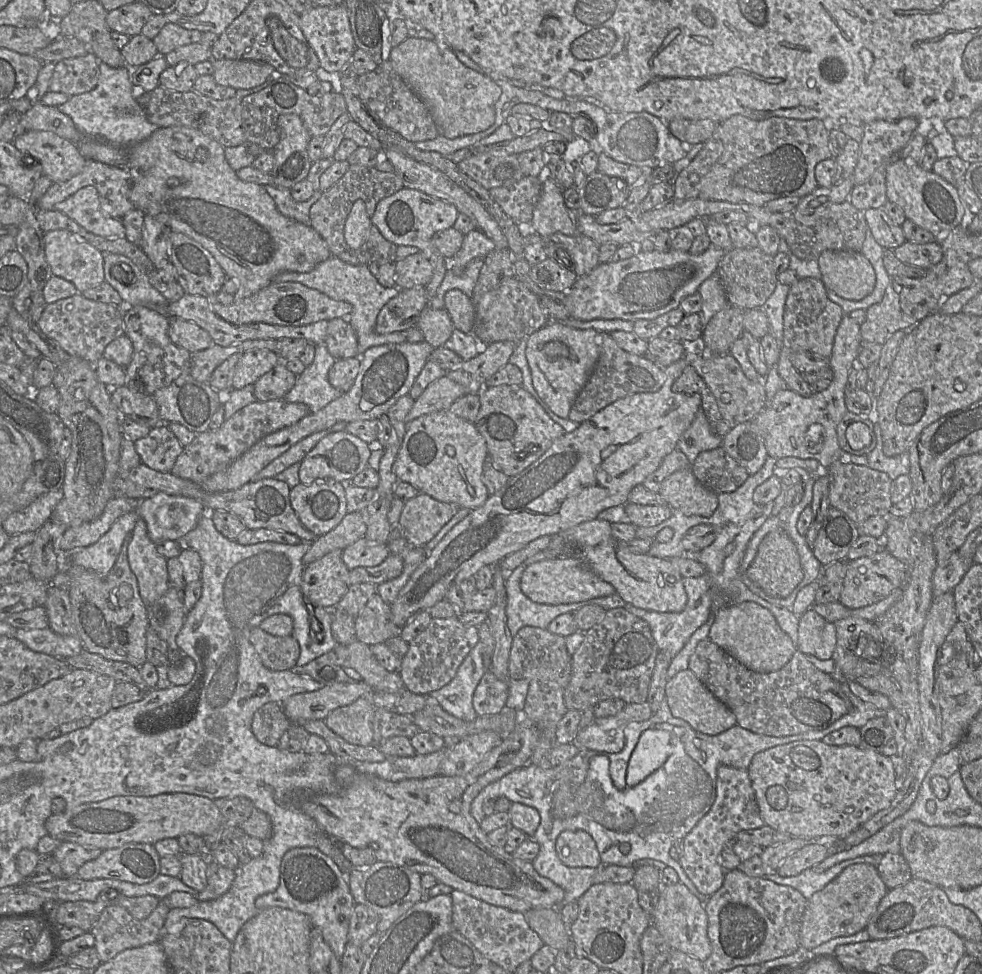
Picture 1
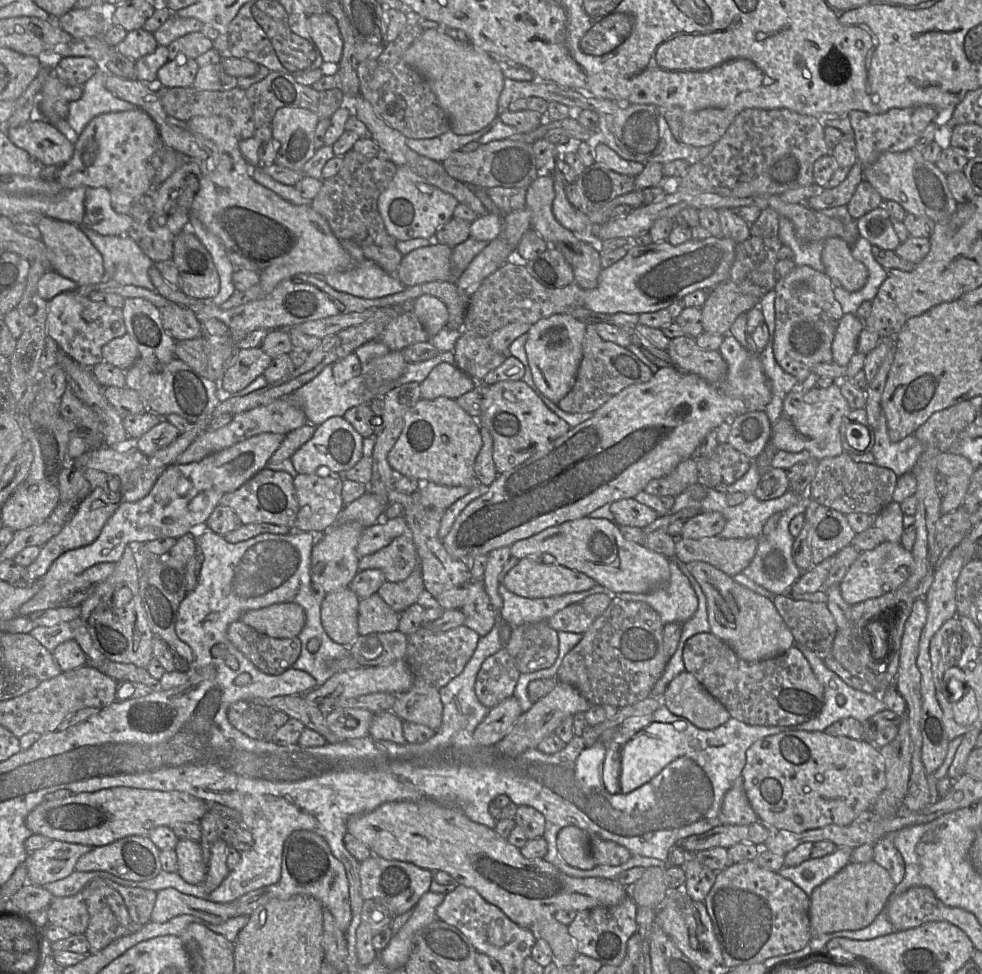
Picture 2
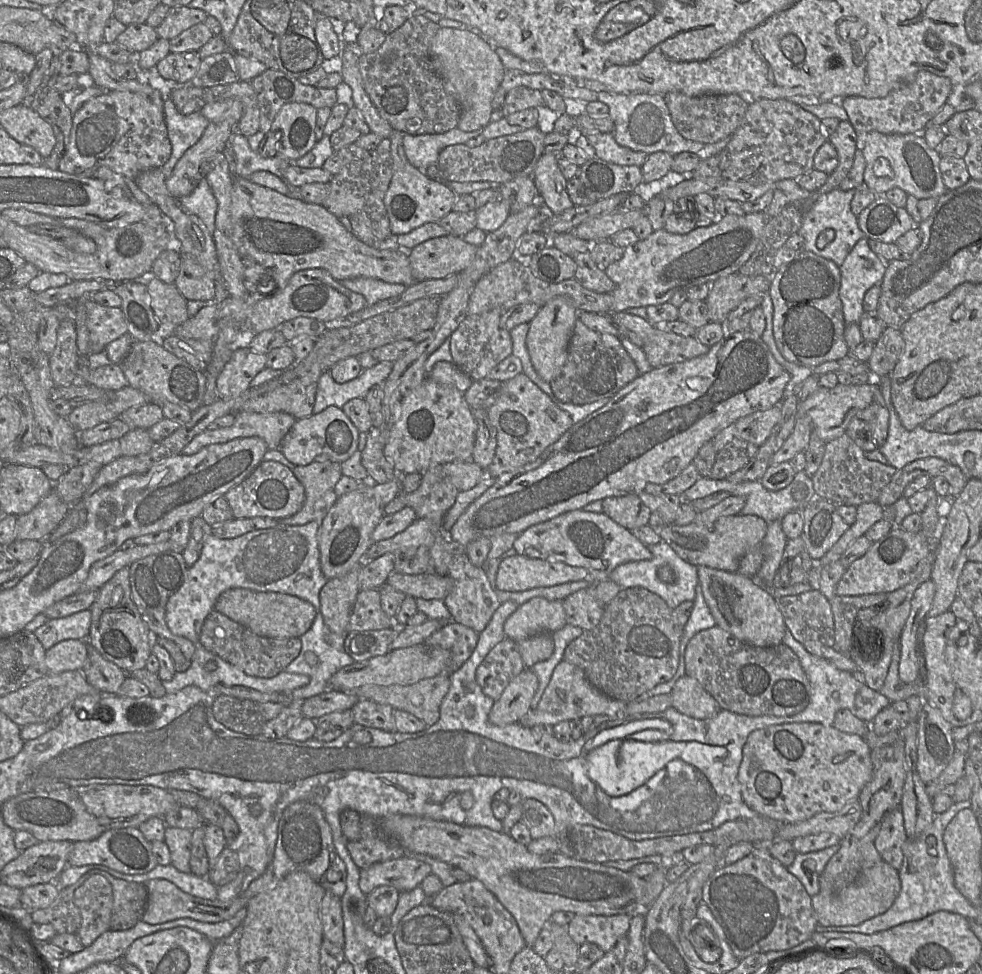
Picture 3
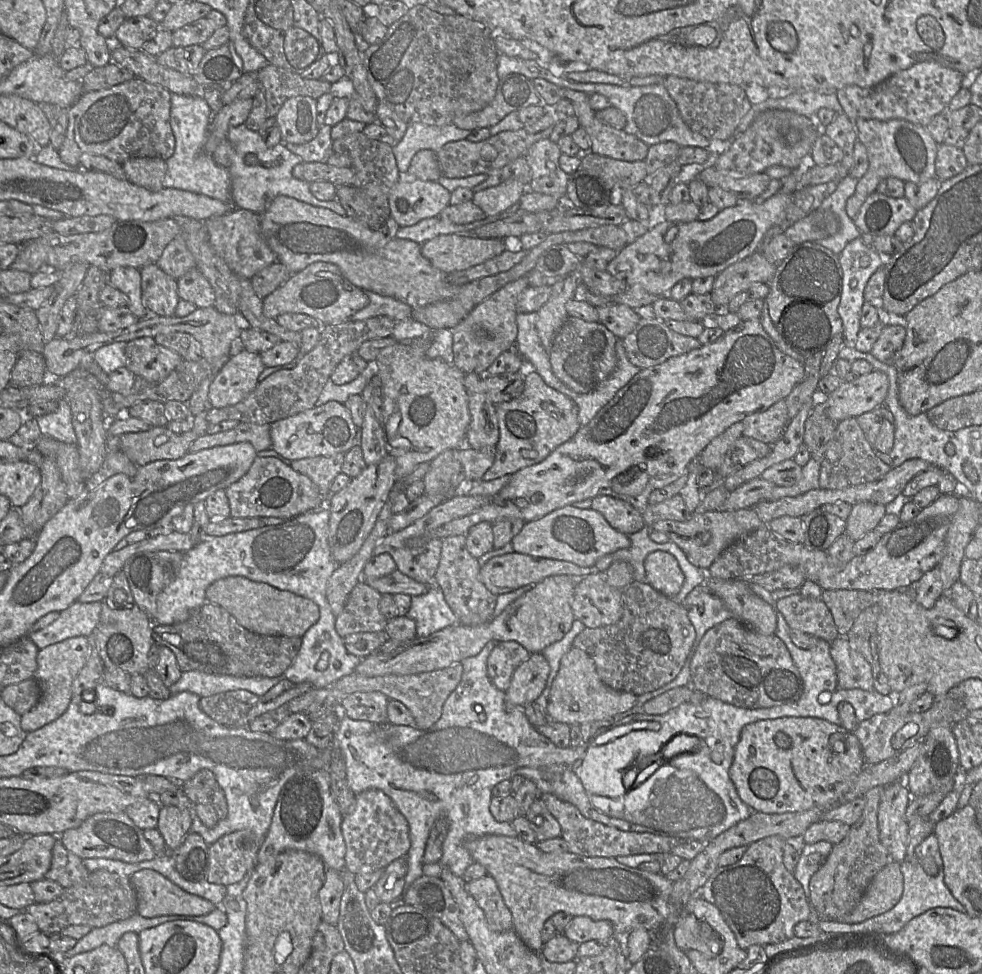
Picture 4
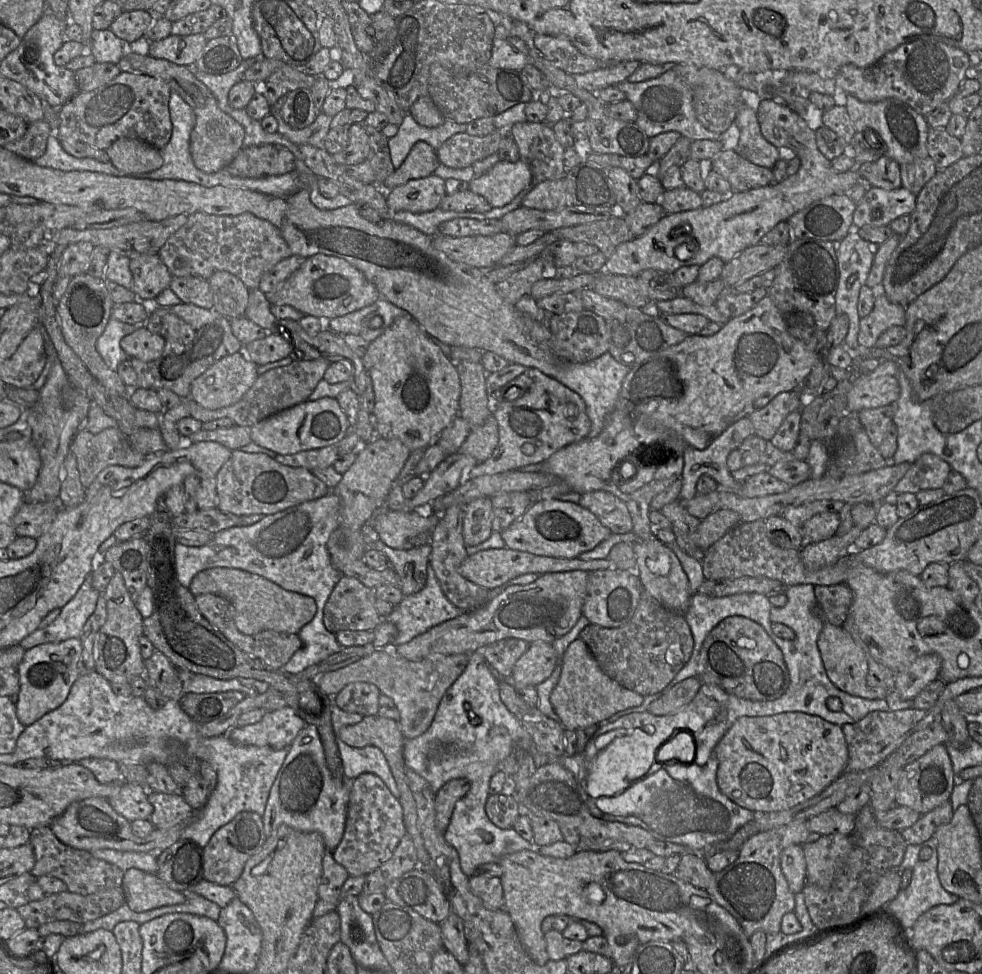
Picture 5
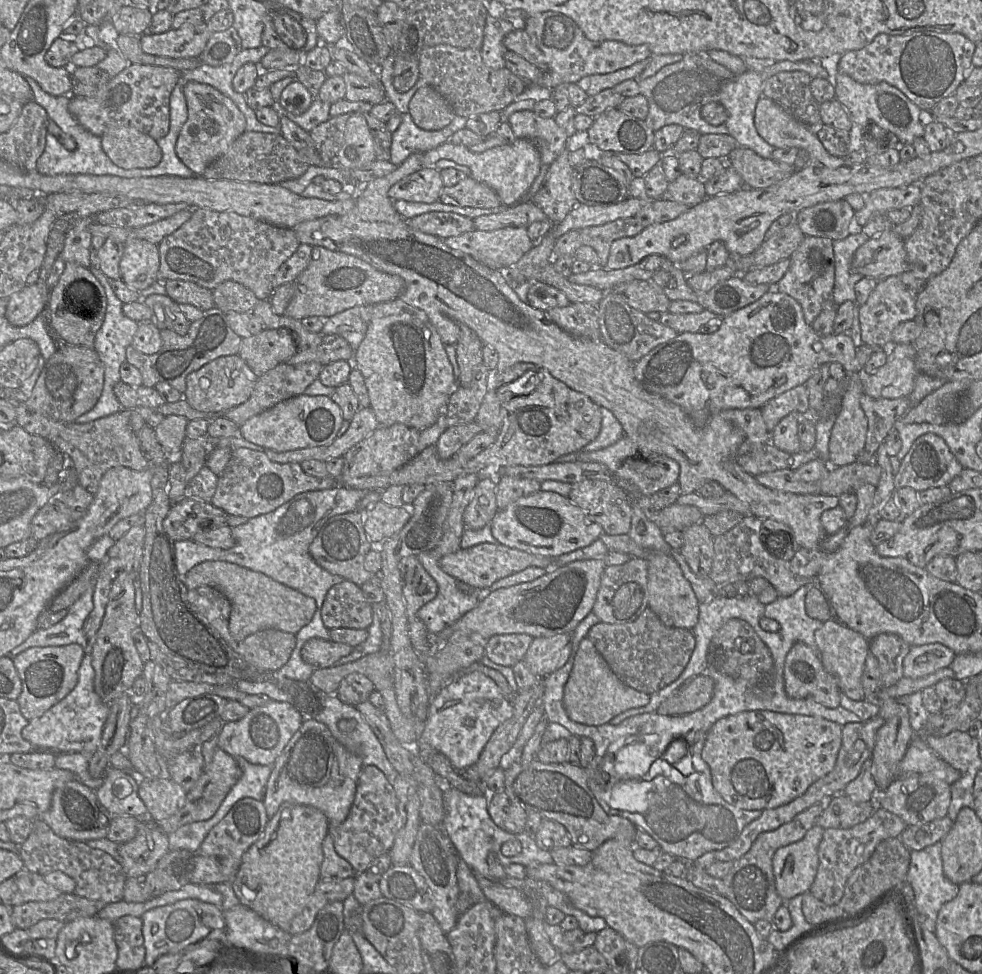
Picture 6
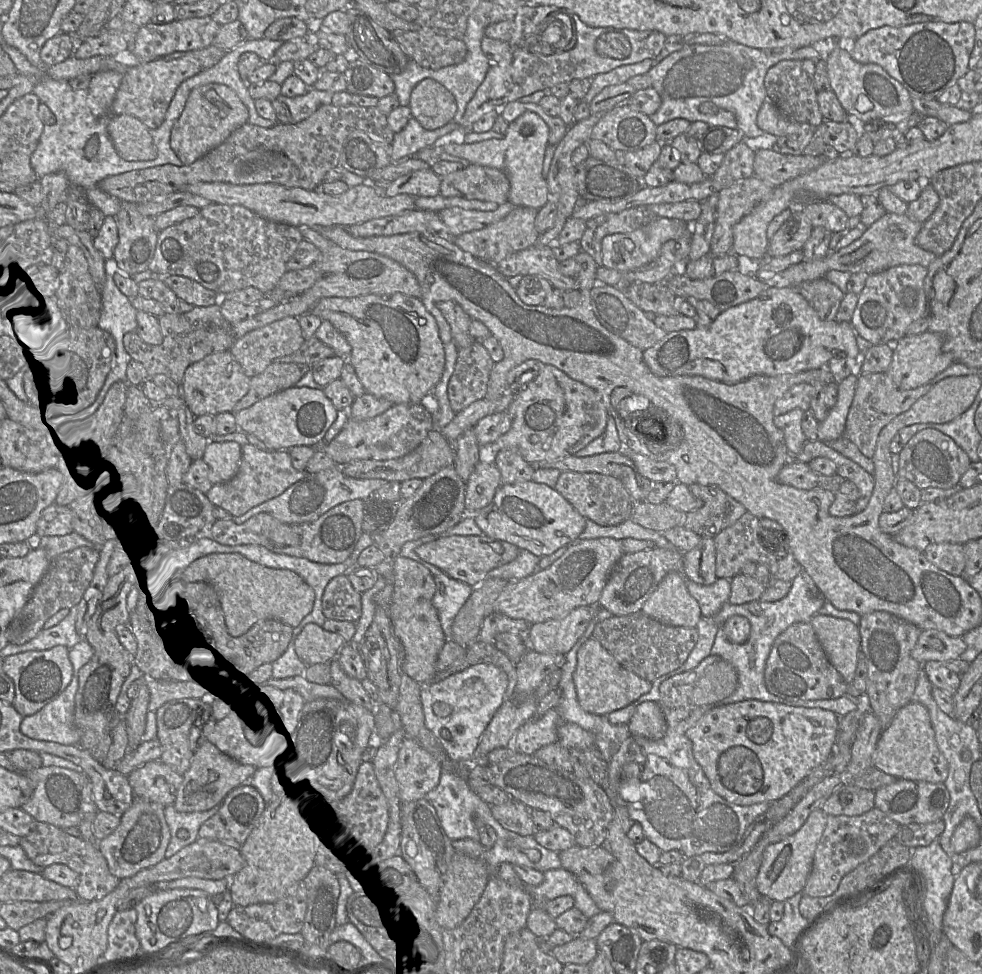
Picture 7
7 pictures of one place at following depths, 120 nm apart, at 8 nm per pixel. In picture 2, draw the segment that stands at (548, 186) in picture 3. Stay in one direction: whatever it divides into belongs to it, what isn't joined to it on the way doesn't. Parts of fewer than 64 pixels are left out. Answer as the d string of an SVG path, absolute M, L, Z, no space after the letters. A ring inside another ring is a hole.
M554 179L555 198L552 204L552 211L555 218L568 230L574 232L575 234L579 234L580 236L585 236L586 239L593 239L593 241L595 241L595 228L599 225L594 225L587 214L580 211L569 202L566 197L564 187L565 185L562 182Z

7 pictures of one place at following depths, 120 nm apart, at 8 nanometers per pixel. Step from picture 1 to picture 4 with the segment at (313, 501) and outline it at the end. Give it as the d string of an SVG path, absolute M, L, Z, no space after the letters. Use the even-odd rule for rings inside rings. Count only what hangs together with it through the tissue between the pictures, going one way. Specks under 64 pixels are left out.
M279 454L278 459L294 471L311 479L324 497L330 495L330 485L340 473L345 454L316 456L290 461Z

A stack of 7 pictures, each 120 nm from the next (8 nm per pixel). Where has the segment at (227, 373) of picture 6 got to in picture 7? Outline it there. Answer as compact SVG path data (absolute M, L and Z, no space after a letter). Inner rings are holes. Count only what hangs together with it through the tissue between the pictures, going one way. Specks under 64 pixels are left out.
M230 351L218 352L206 356L185 370L180 386L181 396L193 416L216 416L232 412L236 403L248 392L250 379Z

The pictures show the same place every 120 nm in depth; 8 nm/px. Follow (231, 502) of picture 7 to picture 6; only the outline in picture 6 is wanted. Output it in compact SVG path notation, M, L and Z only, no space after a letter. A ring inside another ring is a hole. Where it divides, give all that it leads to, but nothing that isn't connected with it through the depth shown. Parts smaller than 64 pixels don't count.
M233 448L224 471L217 476L217 486L211 504L228 515L253 518L274 511L297 494L324 490L338 483L337 479L318 478L306 474L299 463L271 461L265 453L248 448Z

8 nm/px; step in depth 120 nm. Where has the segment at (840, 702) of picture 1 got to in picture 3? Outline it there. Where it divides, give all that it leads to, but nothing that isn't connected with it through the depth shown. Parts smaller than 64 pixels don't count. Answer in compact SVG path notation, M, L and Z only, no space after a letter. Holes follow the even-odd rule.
M715 625L696 633L685 650L686 675L696 679L717 701L721 709L748 716L791 716L803 711L810 701L810 683L798 656L781 643L770 647L757 647L745 643Z

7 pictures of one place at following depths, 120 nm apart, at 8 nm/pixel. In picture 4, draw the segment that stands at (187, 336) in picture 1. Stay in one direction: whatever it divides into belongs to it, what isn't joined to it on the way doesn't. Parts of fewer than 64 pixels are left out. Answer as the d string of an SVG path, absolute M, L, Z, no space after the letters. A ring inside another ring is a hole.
M156 263L139 269L143 304L148 312L158 316L174 316L179 302L177 282Z

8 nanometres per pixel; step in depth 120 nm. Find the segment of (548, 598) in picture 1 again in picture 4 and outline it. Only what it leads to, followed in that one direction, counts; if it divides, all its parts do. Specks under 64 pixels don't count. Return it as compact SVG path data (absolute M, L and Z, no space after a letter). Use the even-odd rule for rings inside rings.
M513 551L500 556L494 556L481 565L479 579L494 595L500 595L511 592L527 584L539 583L550 576L568 575L572 578L584 578L594 572L599 572L596 570L595 566L580 567L567 561L534 557Z

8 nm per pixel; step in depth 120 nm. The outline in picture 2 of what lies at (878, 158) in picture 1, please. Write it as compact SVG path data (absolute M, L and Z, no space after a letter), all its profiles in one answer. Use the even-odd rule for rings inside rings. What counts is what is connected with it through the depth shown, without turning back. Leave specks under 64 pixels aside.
M929 105L892 108L882 114L870 114L860 110L850 111L848 117L854 131L858 161L863 168L866 168L884 152L903 152L913 148L922 131L934 121L937 112Z

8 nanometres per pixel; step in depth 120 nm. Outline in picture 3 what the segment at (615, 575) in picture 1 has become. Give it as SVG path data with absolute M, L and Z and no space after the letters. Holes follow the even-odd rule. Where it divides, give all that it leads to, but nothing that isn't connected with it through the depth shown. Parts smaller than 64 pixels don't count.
M582 509L529 527L517 536L512 547L519 555L585 568L593 583L609 579L613 570L621 564L652 558L648 547L630 530L618 525L603 512L593 513Z

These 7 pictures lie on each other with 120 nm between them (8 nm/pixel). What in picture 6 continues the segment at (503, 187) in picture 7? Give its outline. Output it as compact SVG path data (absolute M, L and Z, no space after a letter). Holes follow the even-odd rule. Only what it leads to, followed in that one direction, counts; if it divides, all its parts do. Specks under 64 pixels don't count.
M466 176L453 186L444 186L439 201L447 205L484 209L501 205L501 200L493 189L471 176Z

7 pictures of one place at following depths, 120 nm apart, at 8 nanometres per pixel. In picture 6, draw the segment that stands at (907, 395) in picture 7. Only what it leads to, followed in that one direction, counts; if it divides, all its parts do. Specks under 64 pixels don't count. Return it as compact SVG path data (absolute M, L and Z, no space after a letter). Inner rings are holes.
M865 393L861 396L860 405L868 420L864 451L873 455L894 428L896 421L912 406L909 396L886 399L873 398Z

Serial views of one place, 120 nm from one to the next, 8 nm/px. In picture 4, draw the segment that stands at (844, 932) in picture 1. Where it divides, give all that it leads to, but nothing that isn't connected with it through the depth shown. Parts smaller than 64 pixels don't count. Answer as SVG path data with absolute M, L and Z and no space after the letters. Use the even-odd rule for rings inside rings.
M891 862L873 877L859 903L850 913L831 921L855 924L883 914L899 902L903 888L904 877L900 863Z

